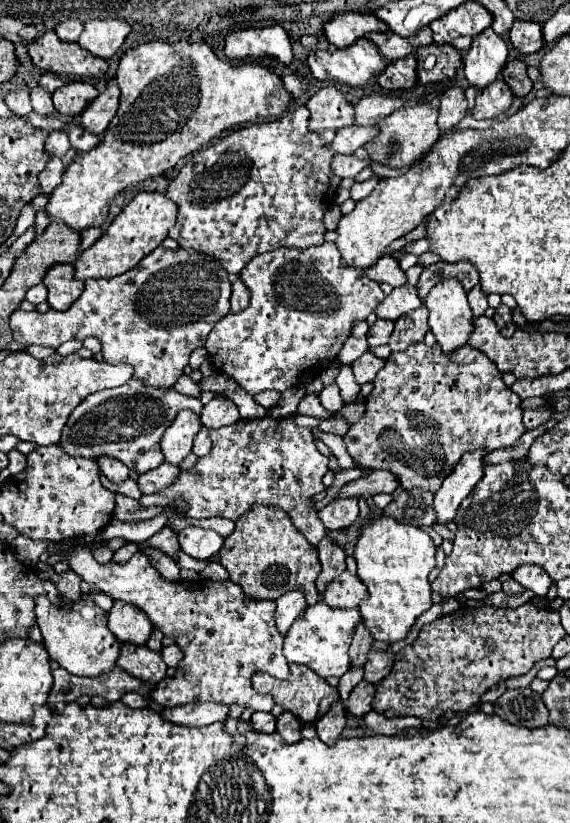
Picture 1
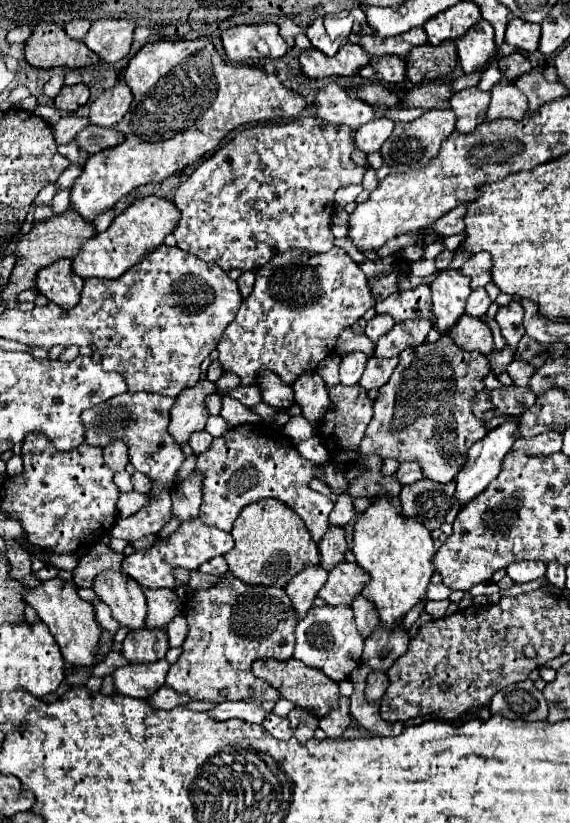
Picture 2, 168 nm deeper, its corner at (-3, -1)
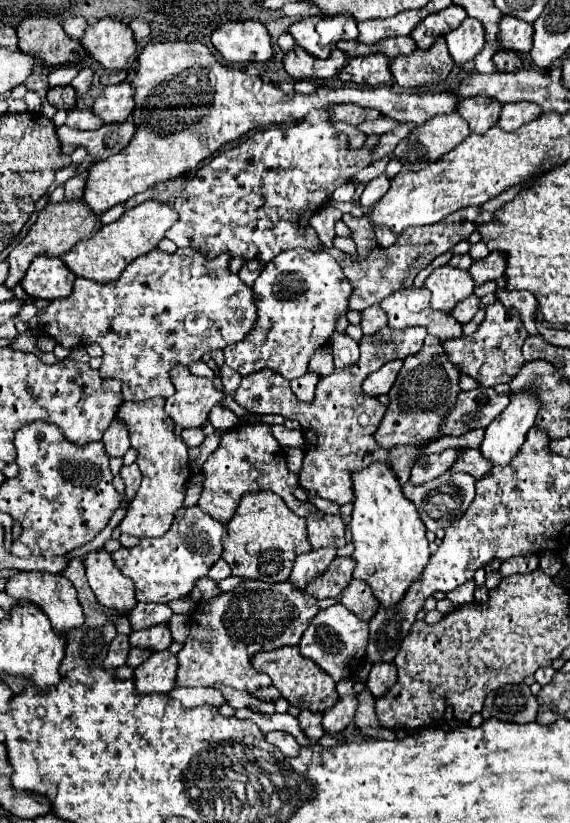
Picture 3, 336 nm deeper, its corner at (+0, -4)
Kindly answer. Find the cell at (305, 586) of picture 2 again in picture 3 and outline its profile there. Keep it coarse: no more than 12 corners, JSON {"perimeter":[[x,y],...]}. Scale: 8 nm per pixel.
{"perimeter":[[333,547],[295,559],[289,581],[299,589],[317,579],[335,559]]}

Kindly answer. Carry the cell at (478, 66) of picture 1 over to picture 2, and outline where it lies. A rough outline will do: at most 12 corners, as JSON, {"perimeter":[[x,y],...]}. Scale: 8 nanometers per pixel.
{"perimeter":[[480,20],[456,38],[466,74],[486,68],[496,52],[494,28]]}

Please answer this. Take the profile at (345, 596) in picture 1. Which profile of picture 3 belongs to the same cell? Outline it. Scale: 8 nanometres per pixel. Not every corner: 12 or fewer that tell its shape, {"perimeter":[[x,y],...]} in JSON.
{"perimeter":[[335,557],[305,593],[315,599],[339,599],[353,579],[351,557]]}

